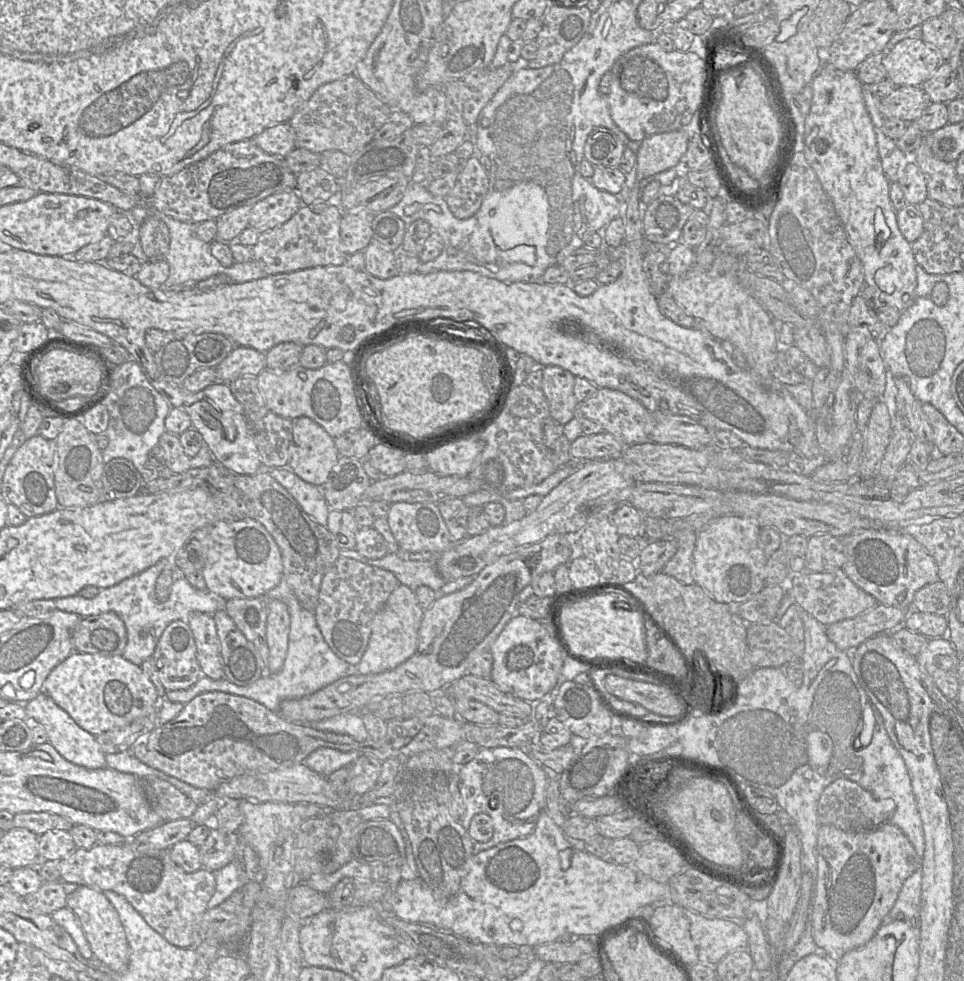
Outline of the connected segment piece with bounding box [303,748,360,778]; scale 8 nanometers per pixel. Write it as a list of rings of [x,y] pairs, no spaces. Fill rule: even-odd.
[[[320,748],[312,752],[303,764],[327,778],[340,768],[352,765],[359,756],[358,751],[341,752],[331,748]]]

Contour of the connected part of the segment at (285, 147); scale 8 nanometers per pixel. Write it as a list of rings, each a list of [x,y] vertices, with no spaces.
[[[288,122],[269,126],[252,140],[268,154],[283,158],[296,148],[295,132]]]

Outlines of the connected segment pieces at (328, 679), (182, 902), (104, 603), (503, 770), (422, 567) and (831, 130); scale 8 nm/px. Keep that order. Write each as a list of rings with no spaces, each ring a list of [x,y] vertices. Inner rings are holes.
[[[283,577],[278,584],[265,595],[269,601],[277,599],[284,602],[287,605],[290,615],[288,648],[281,670],[275,674],[263,675],[260,679],[247,686],[238,686],[226,679],[213,680],[202,675],[201,678],[188,689],[166,691],[165,697],[167,700],[185,705],[201,693],[221,691],[252,699],[262,704],[273,713],[278,714],[283,701],[307,697],[341,678],[358,674],[356,666],[340,659],[330,649],[317,625],[315,614],[299,604],[298,599]]]
[[[130,840],[122,844],[96,844],[90,849],[77,848],[70,855],[59,860],[59,864],[61,881],[90,886],[102,892],[112,890],[125,897],[152,929],[170,944],[180,948],[193,947],[193,932],[201,915],[208,909],[208,902],[216,888],[214,872],[201,868],[186,873],[171,860],[169,849],[156,849],[149,845],[131,843]]]
[[[172,557],[161,559],[153,566],[116,585],[100,589],[92,599],[86,599],[79,594],[54,599],[57,609],[76,613],[81,617],[115,612],[123,620],[127,630],[127,644],[122,657],[138,666],[141,666],[145,660],[152,658],[160,636],[171,622],[175,620],[187,621],[194,612],[213,615],[218,610],[225,610],[226,601],[213,592],[192,587],[176,569]],[[164,570],[173,571],[175,580],[167,601],[158,603],[155,598],[155,583]]]
[[[480,748],[469,763],[458,769],[461,795],[465,805],[463,828],[468,831],[472,818],[486,813],[493,820],[494,833],[485,843],[471,838],[473,853],[488,850],[501,843],[530,835],[541,812],[545,809],[548,772],[521,748]]]
[[[355,548],[340,549],[339,556],[387,569],[394,574],[401,584],[413,590],[420,585],[425,585],[436,591],[446,583],[437,570],[435,560],[403,560],[395,553],[390,552],[381,558],[370,559],[362,556]]]
[[[823,65],[811,82],[813,98],[804,126],[804,154],[844,226],[850,244],[855,250],[863,271],[865,285],[886,305],[900,312],[907,310],[916,300],[916,261],[911,245],[902,236],[897,225],[889,188],[878,153],[873,124],[863,100],[863,84],[855,72]]]

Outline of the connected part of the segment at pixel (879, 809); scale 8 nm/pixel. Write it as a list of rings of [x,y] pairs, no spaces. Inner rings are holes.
[[[840,778],[828,785],[818,802],[820,825],[831,825],[845,832],[864,832],[889,822],[896,805],[892,799],[880,799],[856,782]]]

